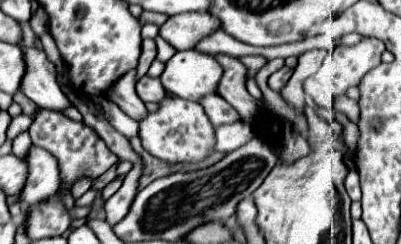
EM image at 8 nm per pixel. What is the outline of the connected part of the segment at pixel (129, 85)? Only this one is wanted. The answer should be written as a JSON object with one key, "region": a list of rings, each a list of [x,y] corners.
{"region":[[[127,70],[121,78],[117,78],[111,88],[105,92],[105,96],[115,102],[127,116],[131,116],[133,120],[141,120],[147,110],[145,104],[139,102],[139,96],[135,94],[135,70]]]}

